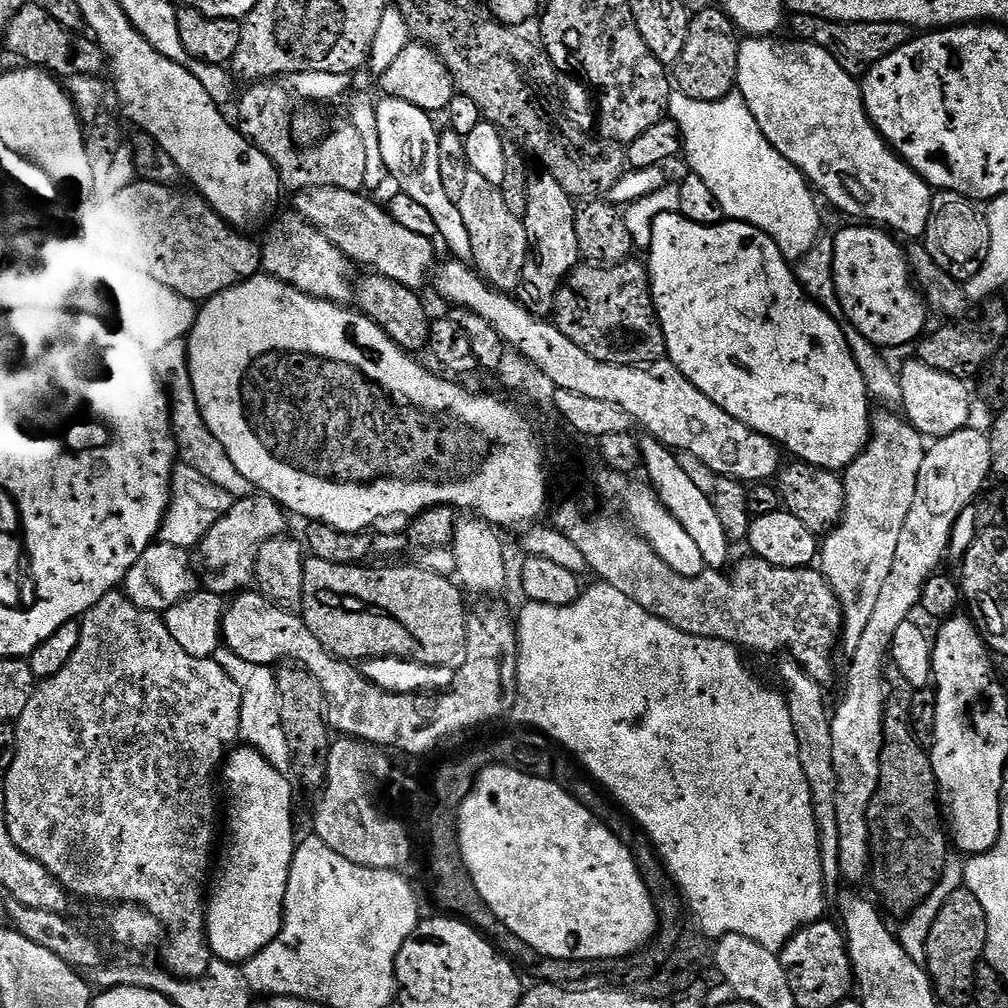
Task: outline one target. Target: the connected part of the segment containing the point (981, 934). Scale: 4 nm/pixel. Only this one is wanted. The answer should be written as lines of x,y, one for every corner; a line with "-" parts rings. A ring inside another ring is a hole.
960,887
950,894
937,914
928,940
926,971
937,997
943,1003
945,1000
948,1004
956,1004
967,996
969,999
976,983
976,969
982,960
984,943
987,941
986,910
982,910
982,902
978,902
972,892

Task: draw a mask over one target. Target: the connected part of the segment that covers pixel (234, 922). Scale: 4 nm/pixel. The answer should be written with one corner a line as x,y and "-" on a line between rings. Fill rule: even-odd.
236,746
229,751
226,757
226,763
222,768
222,777
228,783
228,845
224,848
224,857
220,860
220,869
216,872
216,885
211,885
210,895
206,900
207,907
207,930
209,946
212,947
212,954
215,959
224,960
226,963
234,965
243,965
244,961
250,959
254,954
258,954
280,933
280,927
284,921
284,898
286,896
286,882
290,876
290,862
292,855
296,853
298,835
292,829
292,788
288,785
288,778
285,773
274,770
270,762
258,750
247,746

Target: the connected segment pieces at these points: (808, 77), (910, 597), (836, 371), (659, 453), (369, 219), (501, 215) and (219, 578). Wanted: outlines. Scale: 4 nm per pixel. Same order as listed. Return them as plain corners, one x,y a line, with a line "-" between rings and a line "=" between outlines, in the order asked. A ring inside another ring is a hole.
750,36
740,40
736,88
746,106
750,106
758,130
766,134
770,146
791,162
809,185
838,211
848,216
865,216
868,219
865,221
883,226
901,237
923,237
926,222
930,222
934,190
905,160
900,159
874,127
864,109
861,81
846,74
846,70
842,70
842,66
838,66
838,62
817,44
776,39
780,38
=
969,426
958,430
954,434
944,436
941,440
935,441
925,451
924,461
922,462
922,470
918,470
918,486
914,490
914,506
910,506
910,514
906,514
906,526
902,526
902,535
898,537
898,551
894,553
894,566
890,566
890,574
886,577
886,583
882,586
882,591
878,593
878,602
874,605
874,612
870,614
870,622
866,622
866,628
862,630
862,638
858,638
858,646
850,653
852,660
848,664
848,681
844,684
844,697
840,700
840,705
834,708
830,719
832,721
832,741
834,742
834,774
836,775
836,805
838,806
838,854
840,855
840,875
845,881
860,880
869,875
870,865
872,862
872,847
870,846
870,834
868,833
868,811
870,810
870,802
875,796
875,790
879,782
879,766
880,755
883,754
885,727
885,697
886,697
886,657
889,655
889,648
892,644
892,639
899,630
902,623
906,623
912,616
912,611
917,611
920,599
922,598
922,590
926,586
926,582
932,576
937,575
939,566
948,556
948,543
950,542
950,534
954,530
954,522
958,522
958,514
962,514
962,510
966,510
966,506
970,506
970,502
976,499
985,491
984,483
990,480
992,476
992,455
990,454
990,442
987,435
982,431
975,432
975,427
=
679,212
660,213
653,220
653,240
646,251
646,257
652,301
668,347
667,359
671,360
677,370
699,392
706,394
706,398
710,398
718,406
722,406
722,410
726,410
730,418
738,418
738,422
750,426
752,432
770,438
787,455
788,452
792,455
789,457
797,461
839,473
860,456
870,435
870,397
866,390
866,382
862,378
862,370
858,370
858,362
854,362
854,354
850,354
850,346
840,329
841,321
830,318
830,314
826,314
822,306
818,306
806,295
796,280
793,265
784,257
782,250
778,250
774,238
770,238
754,226
744,224
741,220
725,219
719,224
695,224
=
645,435
643,439
639,441
638,445
643,471
648,471
647,483
655,492
656,497
664,503
669,514
684,527
686,534
690,538
694,538
694,546
698,546
698,550
702,550
705,565
712,570
723,569
729,563
728,547
730,547
730,541
726,532
722,530
718,512
714,510
712,505
711,495
700,492
694,486
693,481
678,466
676,452
673,449
665,448
653,436
=
310,188
299,193
295,200
295,211
322,234
326,234
326,238
330,238
330,242
334,242
334,246
357,265
365,264
368,267
365,269
375,275
402,282
402,286
407,288
420,290
427,280
429,283
437,263
433,241
422,234
413,234
394,222
387,207
380,205
379,208
360,192
337,188
=
469,171
466,187
458,198
462,222
470,234
471,263
485,281
496,291
505,294
515,293
520,285
520,275
528,257
528,231
523,219
506,210
506,198
502,198
497,185
486,182
482,174
=
253,494
239,497
233,503
232,509
225,514
220,521
211,528
198,545
198,572
202,577
202,584
207,591
228,598
233,594
239,594
249,587
256,579
256,563
258,562
258,550
270,542
270,538
278,538
289,531
285,509
274,498
263,494

